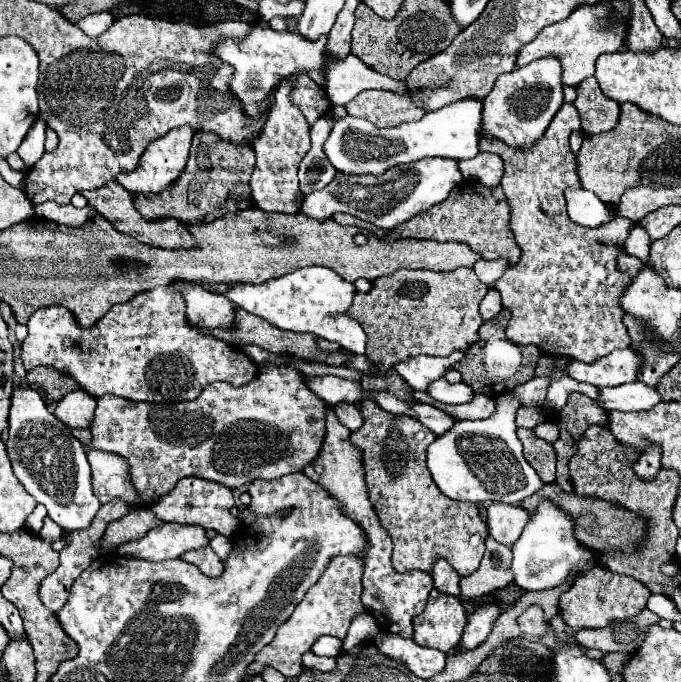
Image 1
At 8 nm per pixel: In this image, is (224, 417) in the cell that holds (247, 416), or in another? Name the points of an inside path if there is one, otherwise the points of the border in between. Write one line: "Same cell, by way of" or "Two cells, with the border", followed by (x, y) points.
Same cell, by way of (234, 416)

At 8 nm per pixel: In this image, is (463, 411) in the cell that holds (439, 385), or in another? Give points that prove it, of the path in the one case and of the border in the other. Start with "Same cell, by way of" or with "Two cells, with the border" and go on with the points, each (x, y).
Two cells, with the border (427, 394), (434, 398), (434, 400), (437, 400), (438, 402), (449, 405), (460, 405), (471, 402), (474, 398), (475, 393)

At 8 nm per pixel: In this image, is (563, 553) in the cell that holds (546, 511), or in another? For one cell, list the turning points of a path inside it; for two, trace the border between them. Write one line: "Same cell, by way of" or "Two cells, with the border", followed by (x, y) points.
Same cell, by way of (552, 532)

